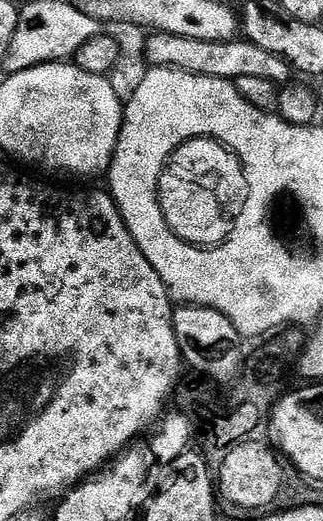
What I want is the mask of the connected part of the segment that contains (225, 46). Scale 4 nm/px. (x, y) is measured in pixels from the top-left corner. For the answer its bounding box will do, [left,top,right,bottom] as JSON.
[144,31,293,86]

